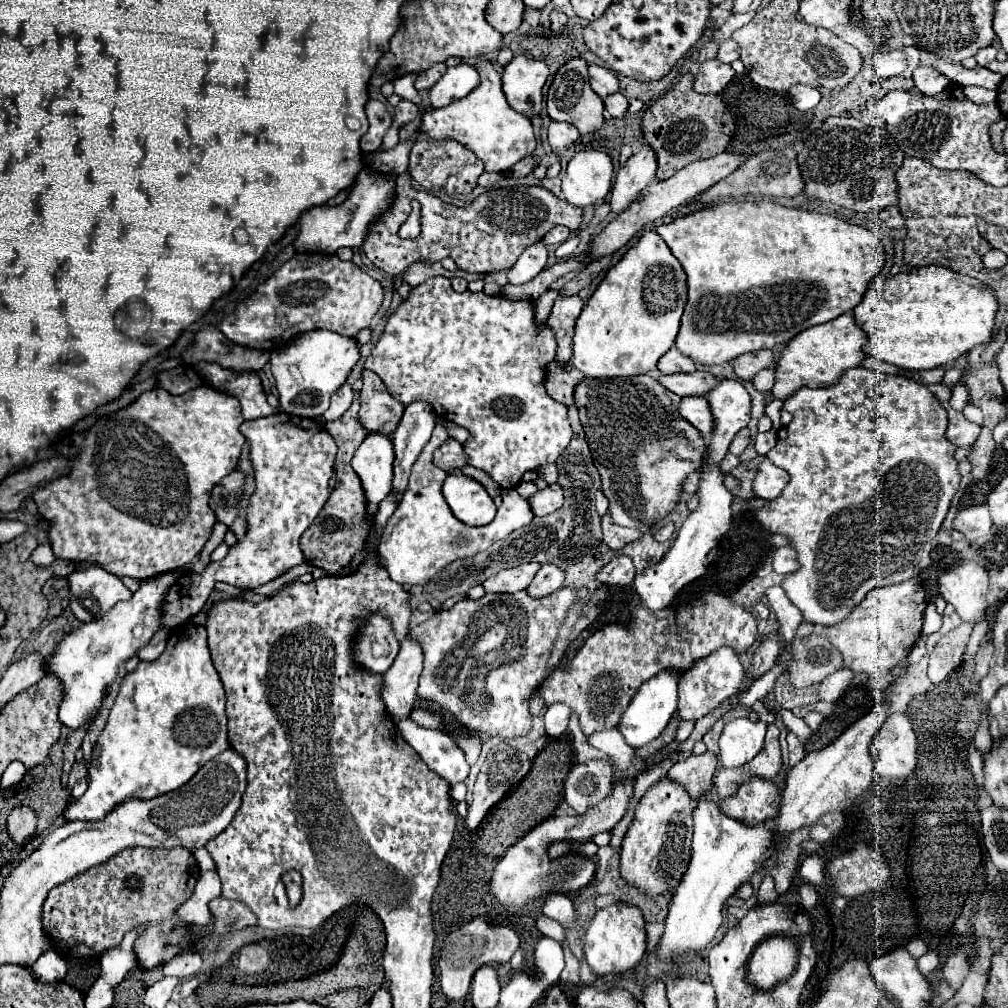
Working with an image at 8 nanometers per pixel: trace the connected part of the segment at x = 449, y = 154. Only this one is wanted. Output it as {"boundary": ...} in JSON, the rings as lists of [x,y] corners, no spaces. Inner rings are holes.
{"boundary":[[[421,133],[421,137],[411,149],[409,175],[429,193],[447,193],[447,195],[471,193],[477,187],[477,177],[481,173],[483,173],[483,163],[477,157],[473,157],[473,153],[465,149],[463,145],[459,145],[457,141],[451,141],[451,139],[433,141]]]}

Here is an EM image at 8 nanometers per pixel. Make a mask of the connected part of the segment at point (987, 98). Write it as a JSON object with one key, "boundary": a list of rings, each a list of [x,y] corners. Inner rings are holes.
{"boundary":[[[965,87],[965,97],[975,105],[985,105],[997,99],[997,91],[989,91],[985,87]]]}

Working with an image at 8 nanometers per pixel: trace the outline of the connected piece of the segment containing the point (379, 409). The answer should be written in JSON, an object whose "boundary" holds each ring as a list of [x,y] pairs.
{"boundary":[[[363,371],[363,387],[361,387],[361,409],[359,421],[367,433],[391,435],[397,423],[401,421],[405,405],[389,397],[387,387],[373,371]]]}

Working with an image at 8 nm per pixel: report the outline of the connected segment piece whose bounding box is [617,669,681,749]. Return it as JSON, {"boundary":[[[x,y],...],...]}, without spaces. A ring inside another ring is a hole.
{"boundary":[[[665,669],[659,675],[655,675],[653,679],[645,681],[641,685],[641,689],[637,691],[637,695],[631,699],[627,711],[621,715],[621,721],[617,725],[619,733],[623,735],[625,743],[633,749],[639,749],[643,745],[647,745],[649,741],[657,739],[659,733],[667,727],[669,719],[673,717],[675,709],[677,709],[677,683],[679,683],[681,673],[679,671],[671,671]]]}

